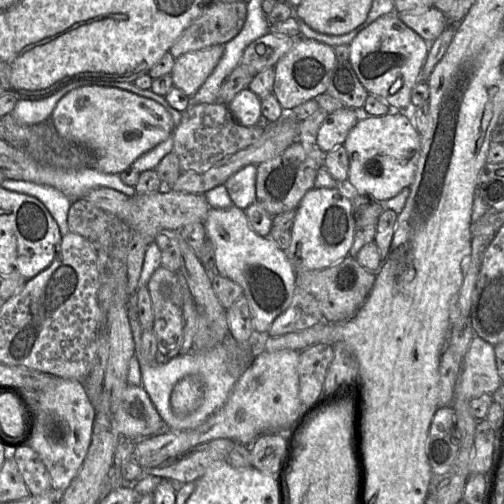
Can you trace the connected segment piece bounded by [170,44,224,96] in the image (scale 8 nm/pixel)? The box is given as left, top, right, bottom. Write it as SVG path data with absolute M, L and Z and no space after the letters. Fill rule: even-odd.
M224 44L187 52L177 58L170 73L173 85L193 96L214 71L224 52Z

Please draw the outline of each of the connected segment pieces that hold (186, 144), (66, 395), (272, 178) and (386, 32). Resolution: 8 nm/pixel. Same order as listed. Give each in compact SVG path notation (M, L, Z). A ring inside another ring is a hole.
M222 102L190 104L182 112L178 126L173 130L174 145L172 151L177 155L182 172L203 172L222 160L256 142L266 128L260 126L244 126L238 123Z
M55 377L55 384L40 393L37 408L28 404L29 429L22 445L30 446L49 472L52 490L62 494L79 472L88 452L95 408L81 381Z
M298 141L289 145L276 156L257 165L256 202L272 217L292 209L297 209L301 199L314 188L318 170L324 167L326 152L310 141Z
M392 12L373 21L349 46L349 61L367 92L386 101L391 111L409 108L412 90L420 80L420 72L426 60L426 41L404 24L398 13Z

